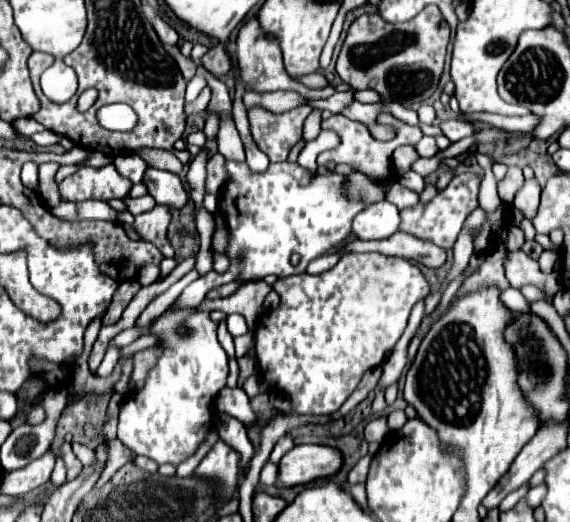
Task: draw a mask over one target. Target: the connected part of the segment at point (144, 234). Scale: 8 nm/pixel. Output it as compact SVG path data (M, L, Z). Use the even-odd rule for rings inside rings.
M156 205L148 213L140 213L134 217L134 231L140 235L142 241L148 241L156 245L164 257L174 257L174 247L166 241L168 233L168 223L170 223L170 211L168 207Z

